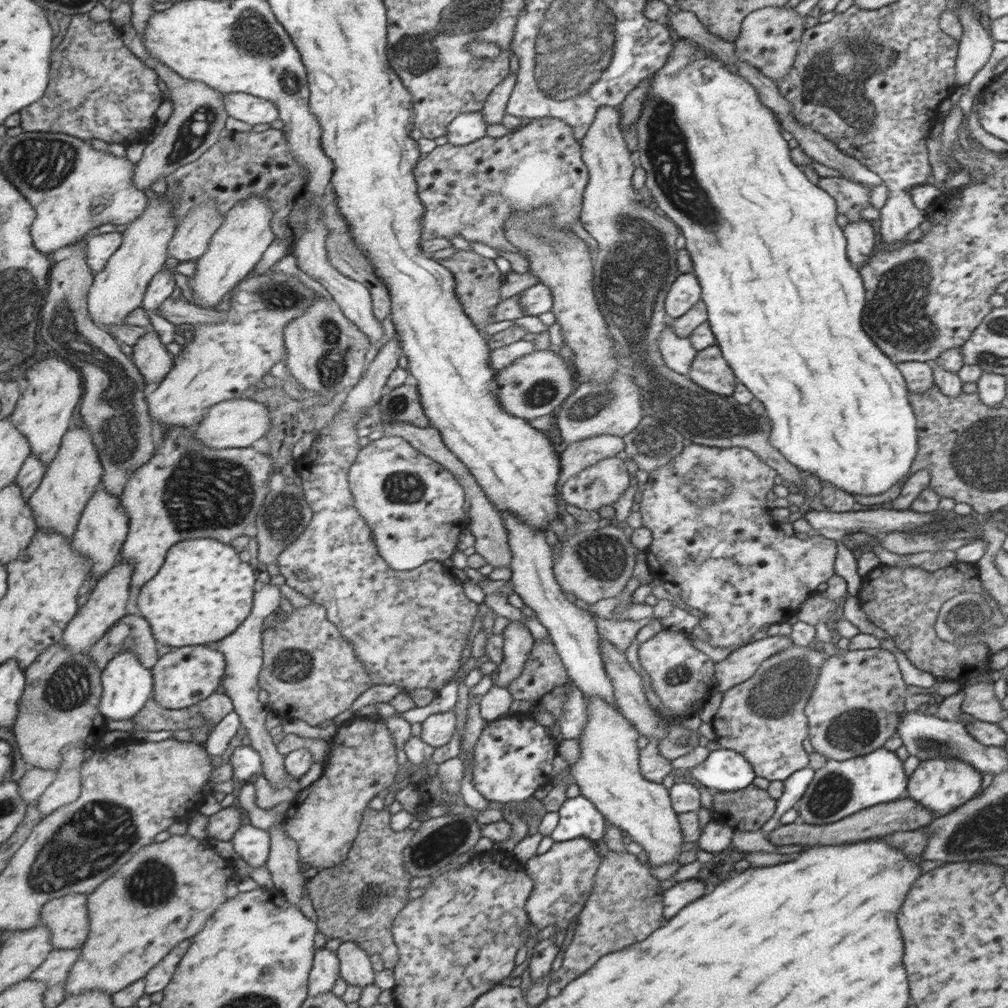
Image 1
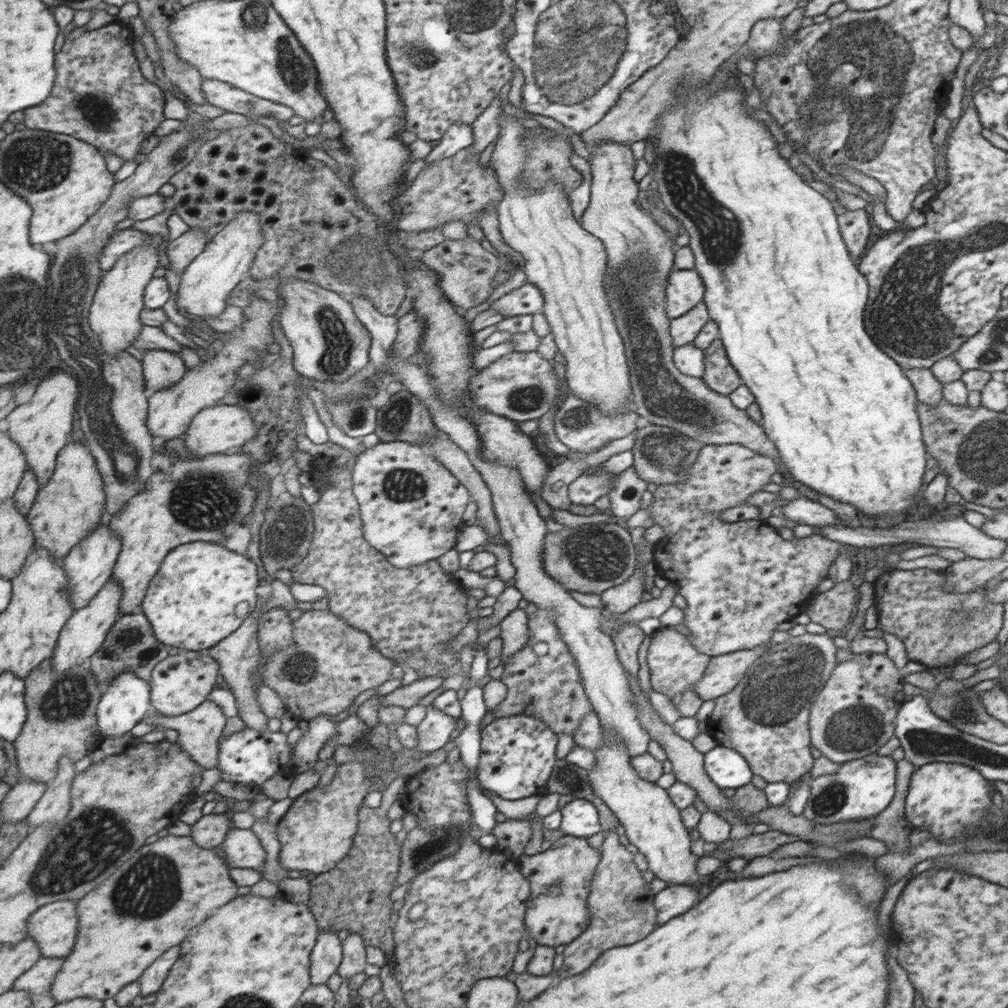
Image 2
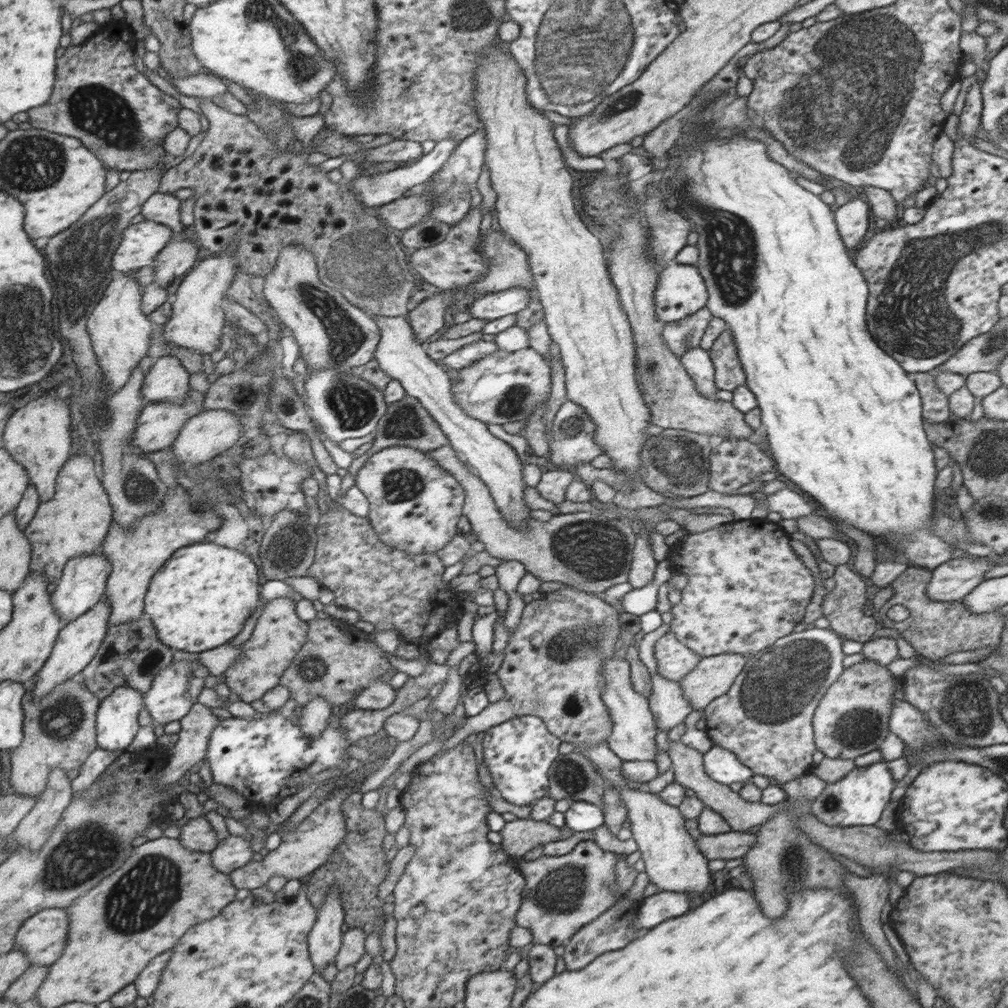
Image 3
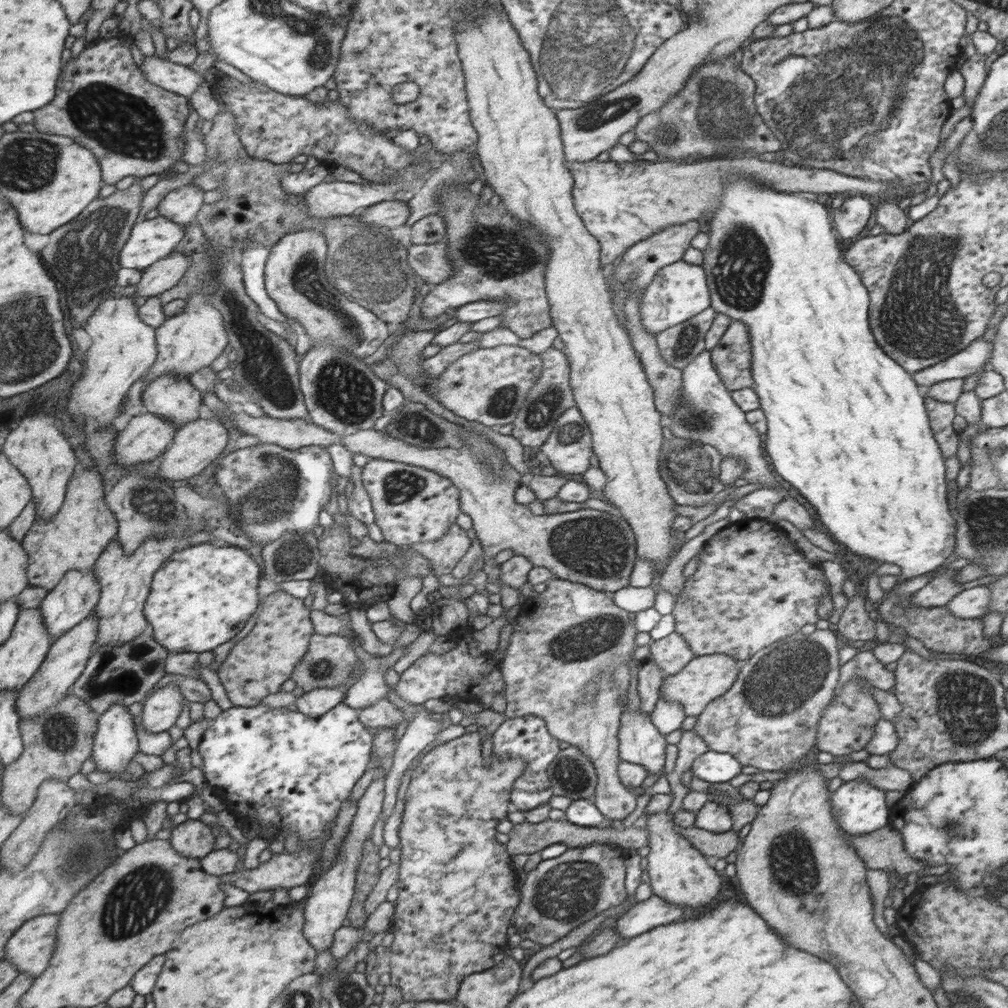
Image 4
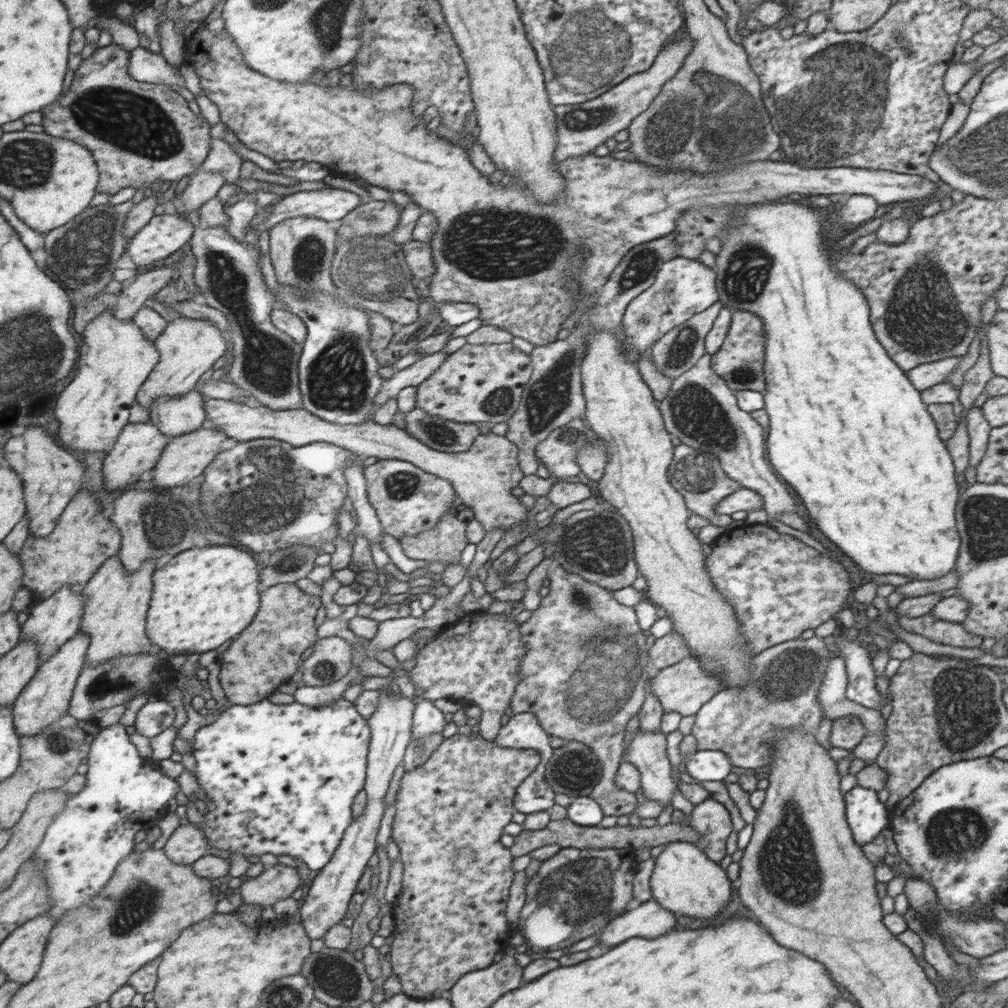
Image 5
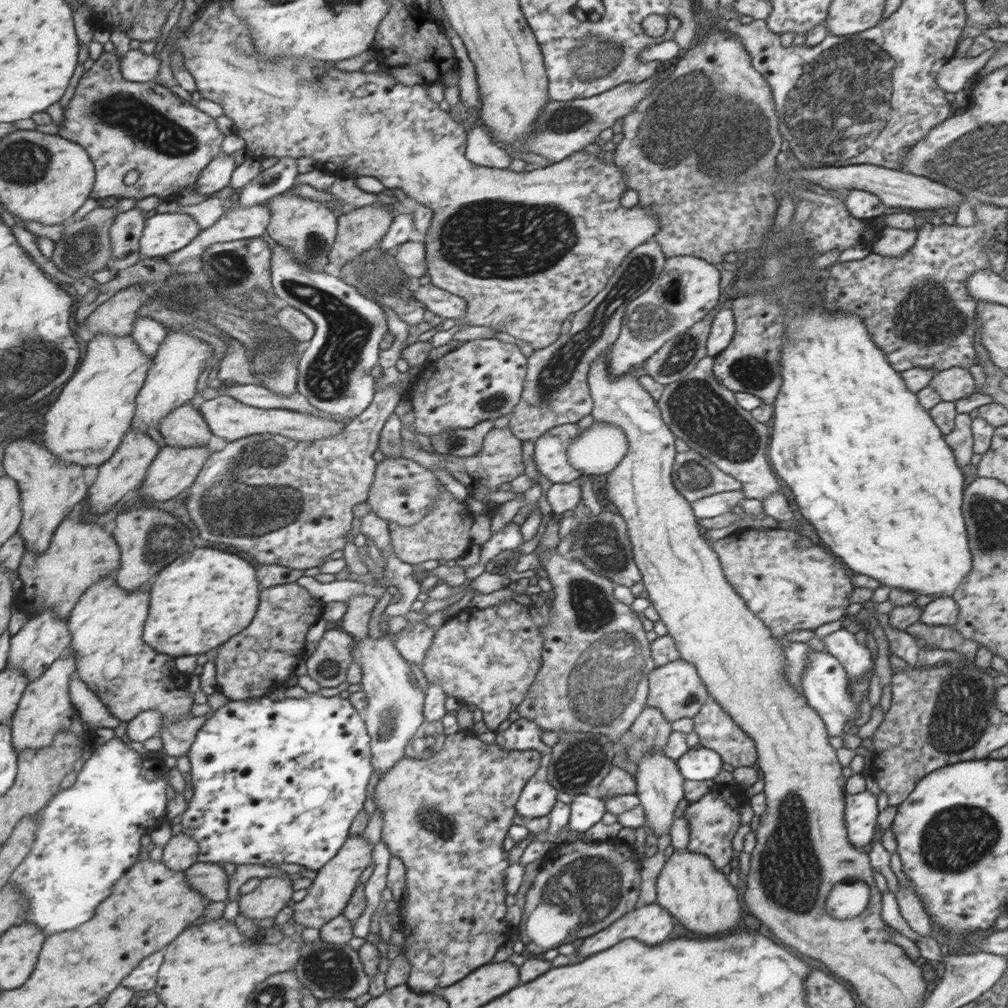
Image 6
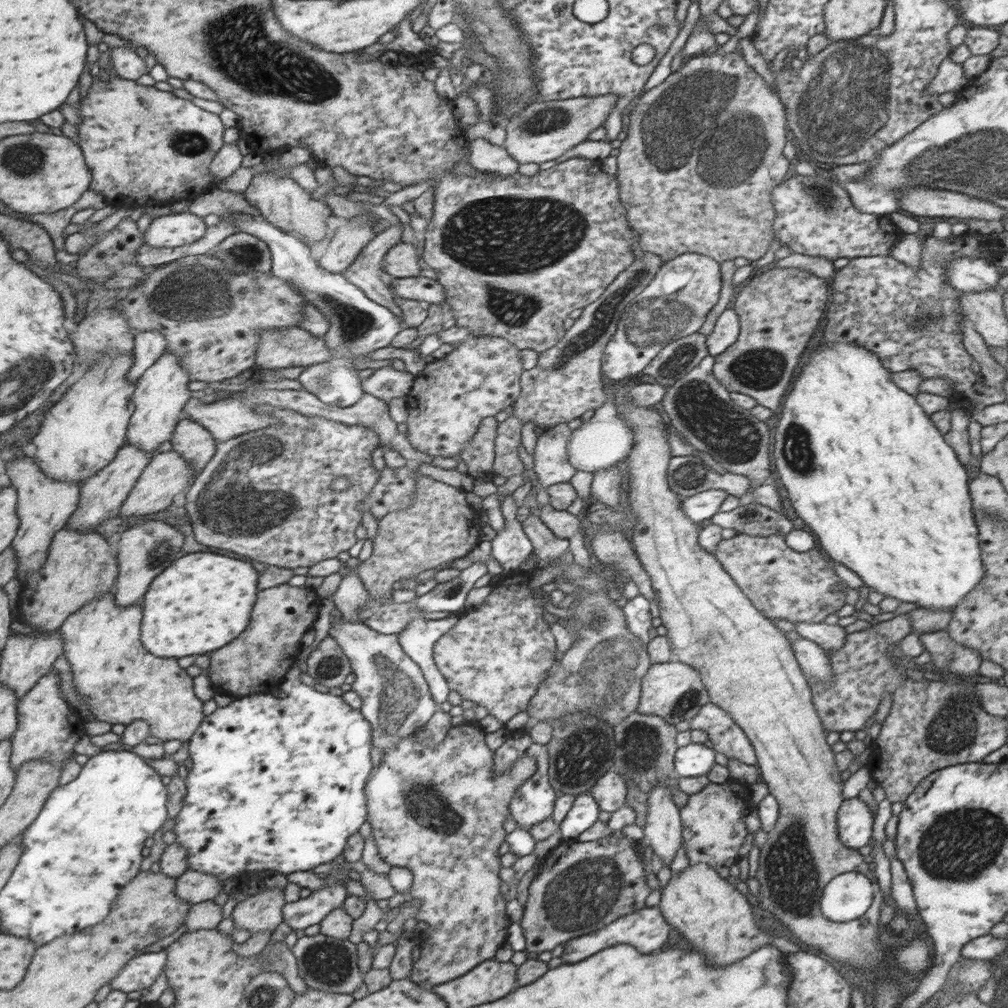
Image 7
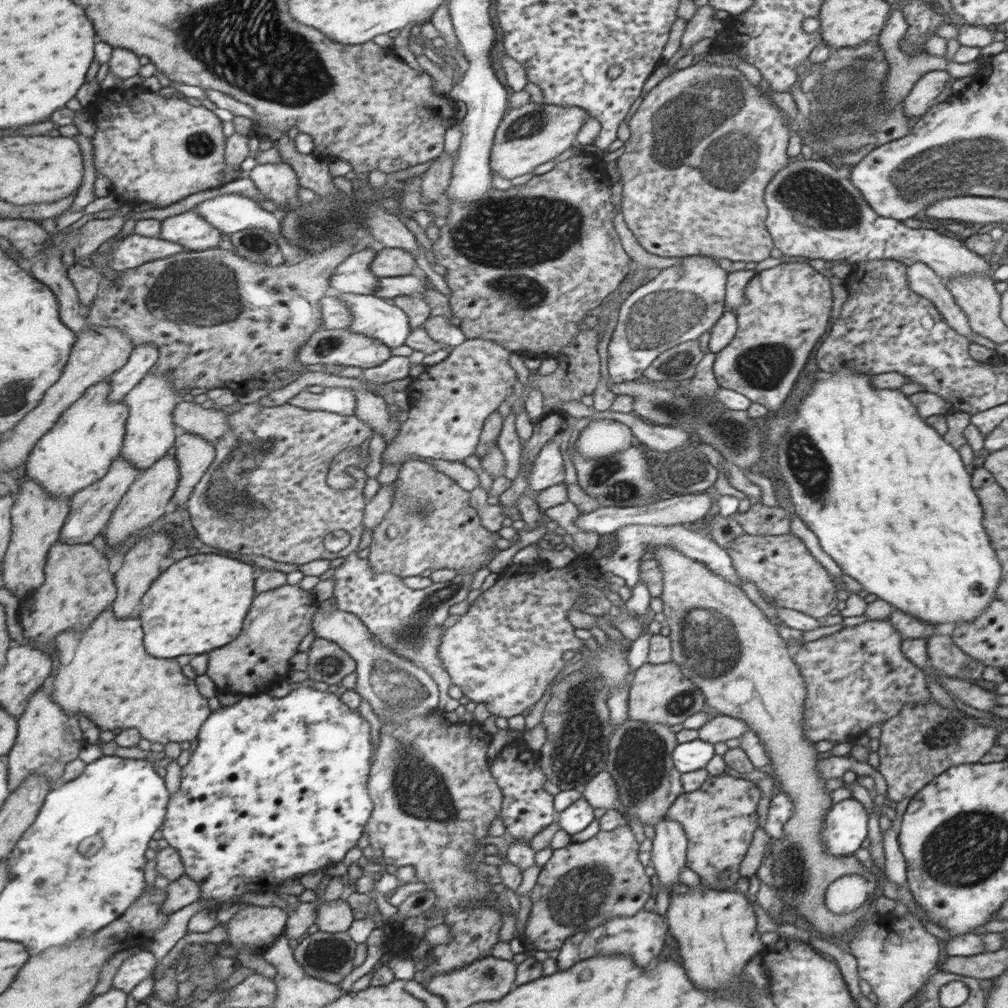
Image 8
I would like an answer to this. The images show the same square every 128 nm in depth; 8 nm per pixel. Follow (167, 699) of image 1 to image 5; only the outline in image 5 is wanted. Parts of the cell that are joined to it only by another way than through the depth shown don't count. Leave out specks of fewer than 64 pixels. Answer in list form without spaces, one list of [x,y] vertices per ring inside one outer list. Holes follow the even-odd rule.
[[[166,697],[155,701],[148,701],[137,712],[135,721],[136,732],[151,738],[165,732],[174,726],[176,708]]]

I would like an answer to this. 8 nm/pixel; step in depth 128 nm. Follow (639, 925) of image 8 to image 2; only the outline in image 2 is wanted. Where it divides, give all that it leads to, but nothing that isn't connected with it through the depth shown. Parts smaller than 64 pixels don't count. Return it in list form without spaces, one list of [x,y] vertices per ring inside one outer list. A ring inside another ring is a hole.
[[[667,884],[666,887],[656,894],[654,907],[658,910],[658,920],[663,924],[673,916],[683,914],[695,904],[697,892],[690,884]]]

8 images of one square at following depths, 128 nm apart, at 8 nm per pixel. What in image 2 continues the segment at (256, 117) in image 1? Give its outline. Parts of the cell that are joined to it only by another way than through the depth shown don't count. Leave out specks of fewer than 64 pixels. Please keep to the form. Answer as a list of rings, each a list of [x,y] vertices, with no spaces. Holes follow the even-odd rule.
[[[213,79],[203,80],[202,89],[208,103],[214,107],[224,109],[229,113],[241,115],[262,115],[278,118],[277,120],[291,120],[297,113],[292,107],[258,98],[246,90]]]

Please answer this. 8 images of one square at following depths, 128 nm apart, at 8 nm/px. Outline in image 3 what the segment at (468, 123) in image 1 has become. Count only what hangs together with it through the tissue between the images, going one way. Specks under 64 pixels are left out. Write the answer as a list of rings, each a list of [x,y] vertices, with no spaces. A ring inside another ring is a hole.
[[[445,139],[444,141],[436,142],[433,149],[426,154],[422,154],[415,162],[397,167],[386,174],[366,175],[355,177],[349,181],[349,186],[358,194],[360,201],[365,203],[365,206],[379,207],[387,204],[392,200],[403,197],[403,192],[414,190],[420,183],[425,183],[427,180],[437,173],[441,164],[443,164],[458,145],[455,139]]]

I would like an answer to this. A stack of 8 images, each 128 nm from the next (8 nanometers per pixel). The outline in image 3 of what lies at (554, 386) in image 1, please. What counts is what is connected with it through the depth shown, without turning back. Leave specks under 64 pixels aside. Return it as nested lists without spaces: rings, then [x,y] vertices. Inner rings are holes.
[[[529,347],[513,352],[495,350],[485,355],[485,358],[472,362],[471,366],[460,368],[456,372],[457,377],[451,383],[455,402],[465,410],[465,414],[485,424],[502,425],[528,418],[546,400],[550,392],[549,364],[542,355]]]

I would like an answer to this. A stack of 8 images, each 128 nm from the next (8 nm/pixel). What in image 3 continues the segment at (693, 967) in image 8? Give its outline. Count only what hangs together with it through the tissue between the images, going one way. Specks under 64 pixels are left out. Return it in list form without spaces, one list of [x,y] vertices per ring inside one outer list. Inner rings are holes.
[[[629,785],[624,790],[619,789],[619,797],[625,805],[627,814],[625,825],[631,831],[636,850],[640,852],[649,882],[659,891],[703,892],[709,884],[707,860],[697,852],[695,842],[685,832],[682,814],[677,812],[678,808],[662,801],[657,794],[644,791],[642,787],[637,790],[635,785]]]

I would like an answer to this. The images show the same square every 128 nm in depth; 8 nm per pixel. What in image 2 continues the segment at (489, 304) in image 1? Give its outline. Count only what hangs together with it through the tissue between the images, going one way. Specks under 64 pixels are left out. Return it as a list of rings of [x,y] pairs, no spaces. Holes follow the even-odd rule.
[[[466,237],[463,240],[445,238],[441,244],[423,251],[418,261],[423,267],[434,270],[439,276],[438,285],[441,286],[446,298],[463,312],[485,302],[491,290],[491,282],[495,272],[499,270],[499,260],[493,254],[485,251],[475,239]]]

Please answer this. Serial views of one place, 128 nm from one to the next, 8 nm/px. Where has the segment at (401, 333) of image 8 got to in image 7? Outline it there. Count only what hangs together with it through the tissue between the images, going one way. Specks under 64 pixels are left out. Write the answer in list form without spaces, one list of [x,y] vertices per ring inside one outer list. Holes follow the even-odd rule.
[[[229,212],[221,215],[235,223],[240,232],[258,236],[269,245],[272,252],[272,273],[281,280],[294,284],[309,305],[316,306],[329,319],[330,327],[323,336],[330,348],[332,359],[309,365],[303,376],[298,378],[305,391],[315,393],[324,403],[333,406],[351,406],[364,393],[357,377],[357,364],[365,362],[372,350],[384,348],[403,328],[388,307],[373,302],[357,285],[350,283],[345,275],[325,270],[319,262],[313,260],[311,245],[304,243],[299,237],[287,234],[282,228],[275,226],[264,216],[252,216],[242,212]]]

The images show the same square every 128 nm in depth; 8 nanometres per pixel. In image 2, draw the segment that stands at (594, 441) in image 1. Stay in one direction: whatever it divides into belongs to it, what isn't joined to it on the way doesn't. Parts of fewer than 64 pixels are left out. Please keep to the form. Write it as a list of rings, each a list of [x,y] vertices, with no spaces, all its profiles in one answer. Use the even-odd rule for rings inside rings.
[[[635,430],[627,436],[610,440],[601,448],[590,453],[577,453],[565,457],[559,464],[553,466],[552,472],[546,474],[545,484],[540,490],[540,497],[551,509],[566,510],[570,505],[568,499],[568,484],[590,466],[599,466],[601,462],[607,462],[613,454],[631,450],[633,446]]]

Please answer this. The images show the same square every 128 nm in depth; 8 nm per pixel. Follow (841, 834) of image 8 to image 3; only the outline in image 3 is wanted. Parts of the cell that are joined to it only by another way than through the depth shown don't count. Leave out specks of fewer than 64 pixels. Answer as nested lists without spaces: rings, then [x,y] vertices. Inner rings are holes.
[[[878,761],[864,767],[853,767],[837,782],[826,783],[823,792],[810,802],[810,814],[834,829],[850,826],[874,825],[890,799],[894,782],[886,761]]]

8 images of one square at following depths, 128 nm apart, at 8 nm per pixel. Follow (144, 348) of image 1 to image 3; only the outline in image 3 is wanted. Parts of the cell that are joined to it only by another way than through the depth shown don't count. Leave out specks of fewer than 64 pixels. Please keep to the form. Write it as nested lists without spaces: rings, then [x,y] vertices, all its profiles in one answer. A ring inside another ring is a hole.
[[[173,355],[158,357],[153,359],[146,373],[142,393],[150,403],[186,401],[192,390],[190,375],[180,358]]]

